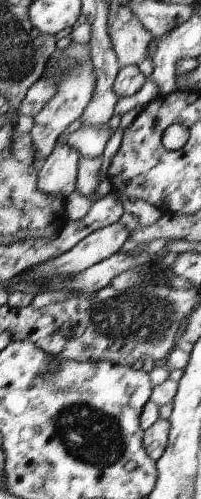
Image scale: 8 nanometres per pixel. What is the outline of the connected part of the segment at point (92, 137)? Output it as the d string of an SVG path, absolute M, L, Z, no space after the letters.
M95 126L95 128L79 128L75 132L63 132L57 138L57 144L65 142L69 148L75 148L81 156L97 158L103 154L105 142L113 136L113 132L105 126Z

